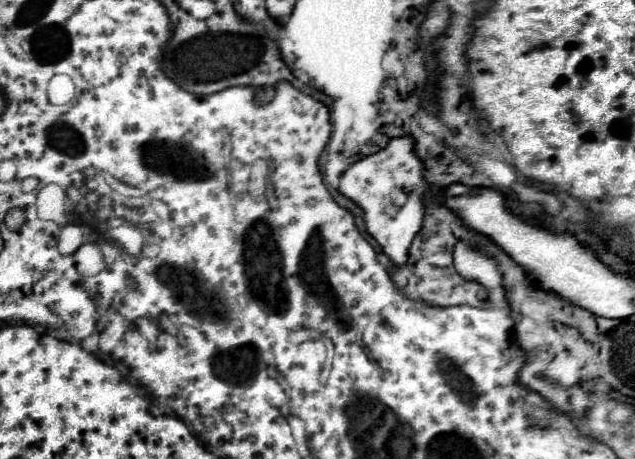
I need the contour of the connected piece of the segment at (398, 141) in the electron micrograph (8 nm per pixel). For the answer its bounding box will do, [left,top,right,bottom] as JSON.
[339,135,425,253]

